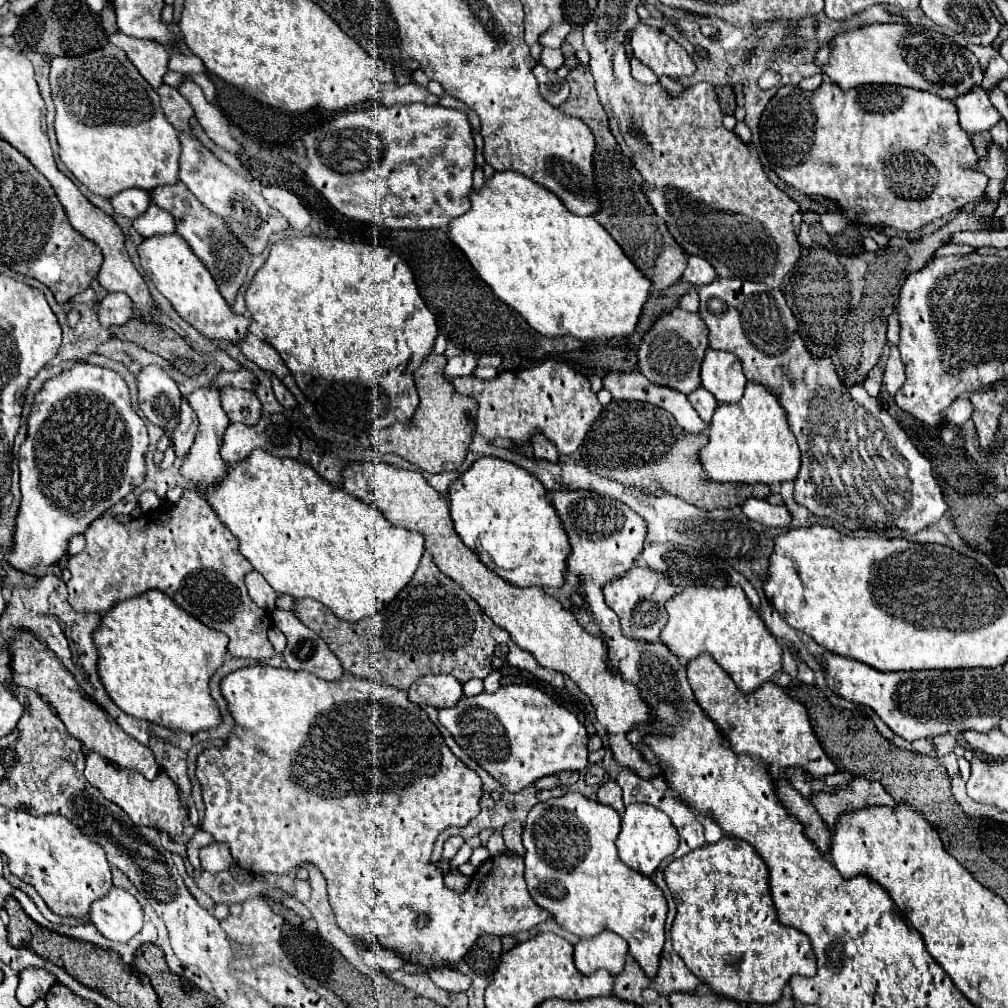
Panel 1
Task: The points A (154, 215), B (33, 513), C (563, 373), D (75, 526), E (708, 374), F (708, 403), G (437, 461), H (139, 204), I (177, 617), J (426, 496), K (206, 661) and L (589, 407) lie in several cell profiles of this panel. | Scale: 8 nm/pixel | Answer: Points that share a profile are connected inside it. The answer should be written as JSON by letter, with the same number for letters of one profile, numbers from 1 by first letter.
{"A":1,"B":2,"C":3,"D":2,"E":4,"F":5,"G":6,"H":7,"I":8,"J":9,"K":8,"L":3}

